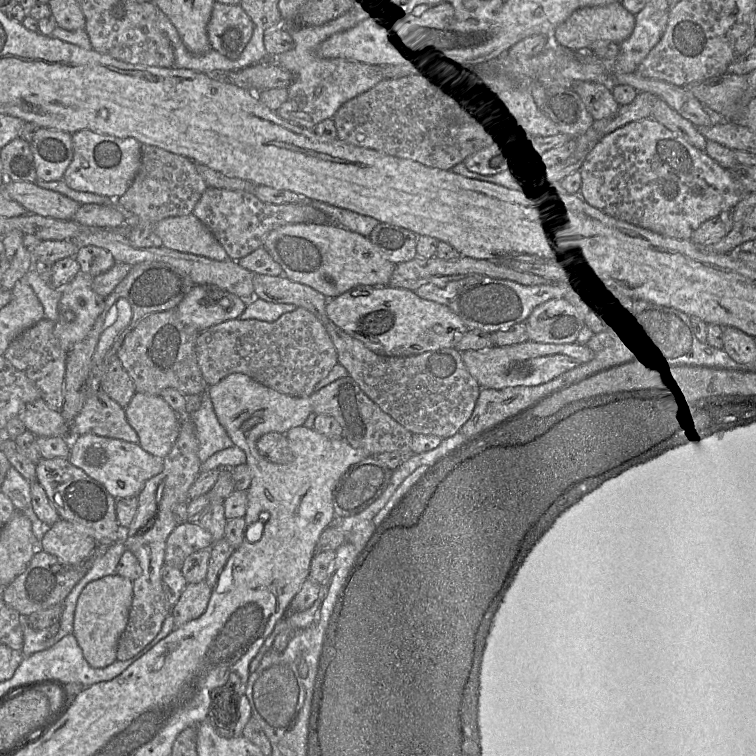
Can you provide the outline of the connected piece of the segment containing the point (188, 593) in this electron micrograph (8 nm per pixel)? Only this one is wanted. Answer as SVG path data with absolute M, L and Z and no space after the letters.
M206 581L187 583L179 600L170 610L174 620L174 628L181 627L200 617L207 609L211 592L212 588Z

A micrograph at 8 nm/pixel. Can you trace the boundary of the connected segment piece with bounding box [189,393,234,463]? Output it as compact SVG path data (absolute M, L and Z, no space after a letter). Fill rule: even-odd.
M206 393L201 396L199 408L191 416L189 415L189 418L193 422L198 440L198 457L200 462L204 463L214 453L232 447L234 444L218 421L211 400Z

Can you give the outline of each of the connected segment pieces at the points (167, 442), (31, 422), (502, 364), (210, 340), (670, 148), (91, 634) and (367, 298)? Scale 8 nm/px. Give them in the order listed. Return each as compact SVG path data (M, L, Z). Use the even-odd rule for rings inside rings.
M137 392L124 409L128 423L139 437L138 444L164 460L179 436L181 416L161 395Z
M42 399L27 403L17 417L37 437L65 437L71 434L71 425L60 411L50 409Z
M527 340L520 344L491 346L483 350L462 352L470 374L483 388L503 389L513 386L536 386L546 383L571 369L592 360L593 351L578 343L549 344Z
M303 307L276 321L231 319L199 331L195 350L207 386L231 373L243 373L278 392L310 397L317 383L338 363L333 341L317 317Z
M652 118L628 123L617 128L613 132L604 136L588 153L584 162L576 171L576 189L574 189L574 197L588 205L600 210L601 212L612 216L621 221L636 225L638 227L650 230L665 237L670 237L678 240L690 240L693 232L705 221L711 218L717 218L723 211L731 211L743 198L748 194L730 177L728 170L722 168L717 162L710 158L704 151L696 148L687 142L678 134L667 129L665 126Z
M116 574L91 581L82 590L75 607L72 634L91 667L103 668L116 661L118 640L127 625L132 599L133 581Z
M354 286L326 304L329 319L375 353L411 356L456 346L468 327L446 305L420 298L413 290L390 286Z

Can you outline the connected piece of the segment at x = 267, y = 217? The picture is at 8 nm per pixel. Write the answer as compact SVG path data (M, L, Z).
M208 187L196 203L192 214L214 235L230 260L238 261L260 247L275 228L292 223L335 223L325 213L305 203L271 204L260 201L246 191Z

